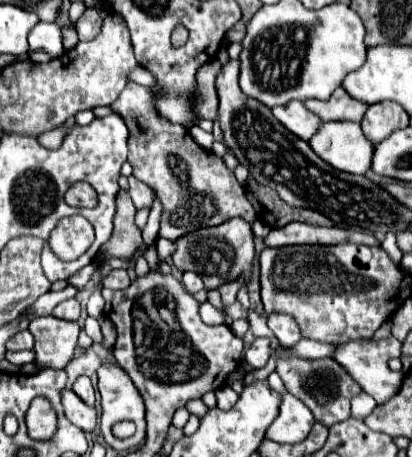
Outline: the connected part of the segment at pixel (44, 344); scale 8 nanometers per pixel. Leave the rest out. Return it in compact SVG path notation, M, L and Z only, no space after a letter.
M47 315L31 319L29 331L35 337L37 361L53 369L65 369L77 345L79 325Z

